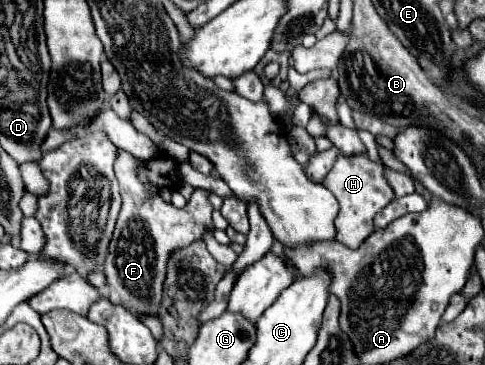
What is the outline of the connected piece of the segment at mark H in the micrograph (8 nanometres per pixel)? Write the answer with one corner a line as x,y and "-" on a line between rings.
339,154
335,166
323,180
323,186
329,188
339,202
339,214
335,218
335,240
345,244
347,248
357,248
373,232
373,216
395,198
393,188
385,178
385,164
369,160
367,154

